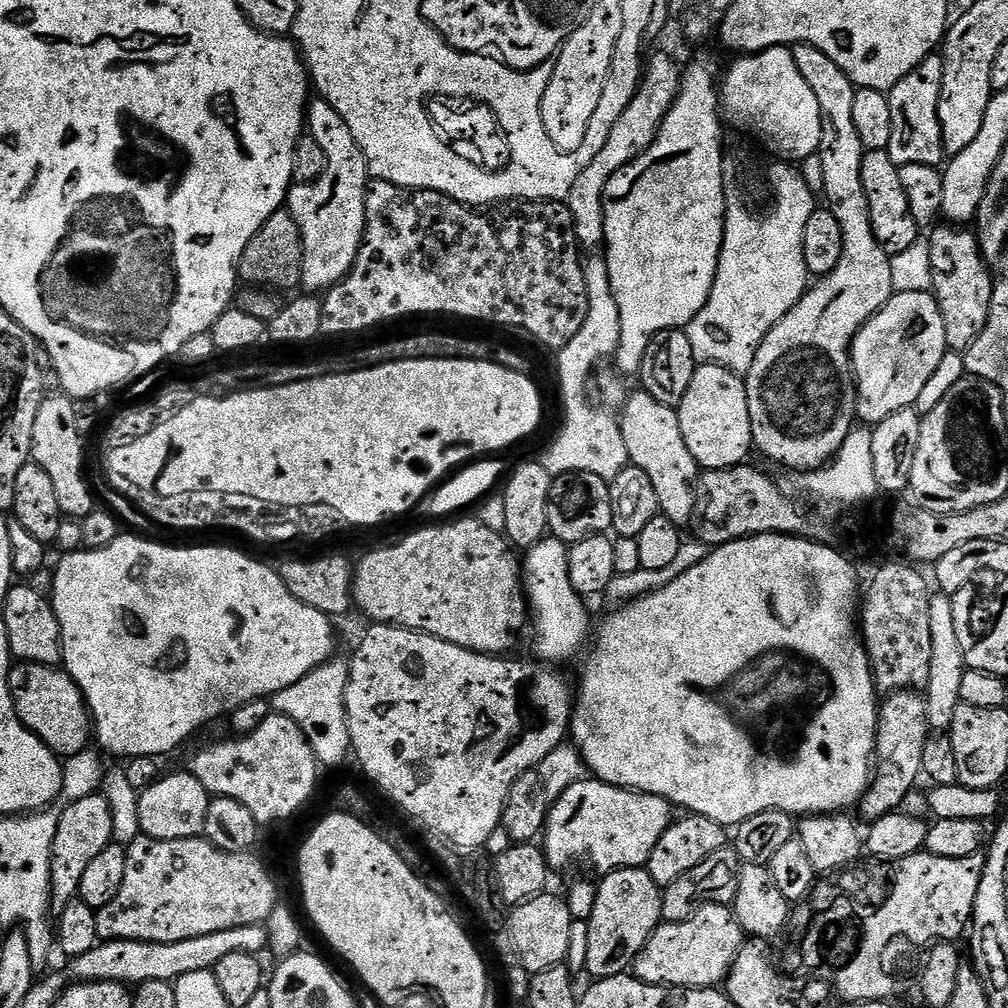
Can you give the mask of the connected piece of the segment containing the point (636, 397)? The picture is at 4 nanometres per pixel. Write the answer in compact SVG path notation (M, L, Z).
M643 390L629 395L622 405L624 416L619 417L622 438L626 438L626 450L631 467L643 470L654 482L658 494L658 506L663 516L681 526L691 525L698 512L698 477L702 469L694 454L682 438L682 426L678 422L677 409L650 398Z

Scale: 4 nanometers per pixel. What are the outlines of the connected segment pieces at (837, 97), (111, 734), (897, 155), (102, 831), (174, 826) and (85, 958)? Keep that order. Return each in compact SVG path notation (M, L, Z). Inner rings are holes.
M809 44L795 45L792 48L792 57L802 74L802 78L806 78L806 82L810 82L810 90L814 90L814 95L818 97L818 110L822 110L822 142L818 153L820 176L824 179L824 196L828 199L825 200L827 207L832 209L834 218L838 218L838 226L842 226L842 242L844 243L842 246L842 259L838 261L838 266L834 266L834 270L830 270L830 274L819 277L804 293L803 298L772 327L770 334L766 334L762 346L758 346L758 354L754 354L754 366L750 366L744 385L746 386L746 398L750 402L750 426L752 427L752 442L755 451L757 453L760 451L766 459L773 460L774 463L781 464L784 468L797 468L801 474L807 474L817 468L824 467L825 464L831 461L832 457L839 452L840 447L844 445L846 438L857 423L856 375L852 373L852 343L860 333L860 327L874 313L882 310L882 306L886 306L886 302L894 293L892 290L892 275L890 274L890 257L878 242L878 238L874 238L874 226L870 222L870 206L866 202L866 190L862 190L862 158L866 149L862 146L862 138L858 138L858 129L854 127L854 94L857 87L837 64L830 62L830 58L826 58L826 54L822 54L822 50L818 50L814 46Z
M121 534L105 548L84 548L59 558L60 565L55 565L54 568L54 586L50 599L64 639L62 667L72 675L74 682L82 690L84 701L88 703L88 711L92 714L95 743L100 743L99 747L105 753L113 752L116 756L128 756L127 758L163 758L167 752L174 751L183 740L190 739L199 728L206 727L211 720L224 715L227 717L236 709L255 700L271 698L333 659L335 652L332 651L336 648L333 617L314 610L314 606L298 602L298 598L294 598L294 594L290 594L290 590L284 585L284 580L275 567L267 568L266 565L251 560L244 552L235 552L232 548L171 548L168 544L143 540L140 536Z
M943 55L928 56L902 82L889 90L890 142L886 150L895 164L917 164L940 168L945 163L946 153L942 142L942 126L938 122L938 102L942 94Z
M102 794L82 798L78 802L67 805L61 811L58 822L58 834L54 834L52 847L52 869L50 870L50 886L52 887L51 911L63 913L64 908L80 895L82 874L90 867L90 862L98 858L98 854L109 851L113 843L114 830L110 806Z
M191 771L161 775L149 788L139 793L138 822L140 831L155 840L181 840L200 836L206 826L210 793Z
M264 924L234 926L234 930L218 930L218 934L202 934L202 938L186 938L182 942L138 942L137 940L105 940L94 950L71 961L75 979L81 984L105 980L125 986L139 986L151 980L174 982L182 974L194 974L215 969L226 954L245 952L260 956L268 948L268 930Z

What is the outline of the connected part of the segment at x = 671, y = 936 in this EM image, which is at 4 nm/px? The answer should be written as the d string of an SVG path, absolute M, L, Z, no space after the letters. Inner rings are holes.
M711 904L697 910L689 920L661 923L638 954L634 975L647 984L662 984L679 990L714 988L727 981L728 971L745 939L746 933L737 922L735 911L722 904Z

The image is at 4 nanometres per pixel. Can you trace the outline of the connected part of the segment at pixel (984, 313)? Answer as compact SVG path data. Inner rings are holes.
M964 226L940 227L931 229L932 237L927 241L930 246L930 270L934 270L931 293L936 297L946 322L948 351L963 354L967 348L974 346L974 342L978 342L978 334L982 334L986 320L990 318L994 276L988 273L990 264L980 253L975 231Z

